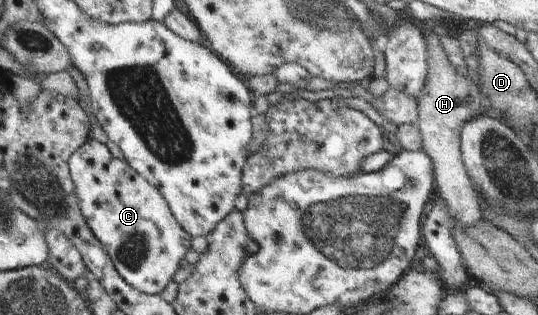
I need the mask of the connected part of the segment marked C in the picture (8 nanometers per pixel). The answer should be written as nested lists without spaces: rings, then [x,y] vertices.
[[[92,138],[81,149],[77,149],[77,153],[73,153],[73,161],[69,161],[69,165],[73,169],[73,181],[77,182],[77,195],[85,219],[97,239],[105,245],[121,277],[146,294],[161,293],[173,281],[173,275],[181,269],[181,261],[185,259],[187,251],[192,249],[194,238],[177,221],[164,194],[152,182],[147,181],[140,171],[135,171],[128,161],[115,159],[109,147]]]

